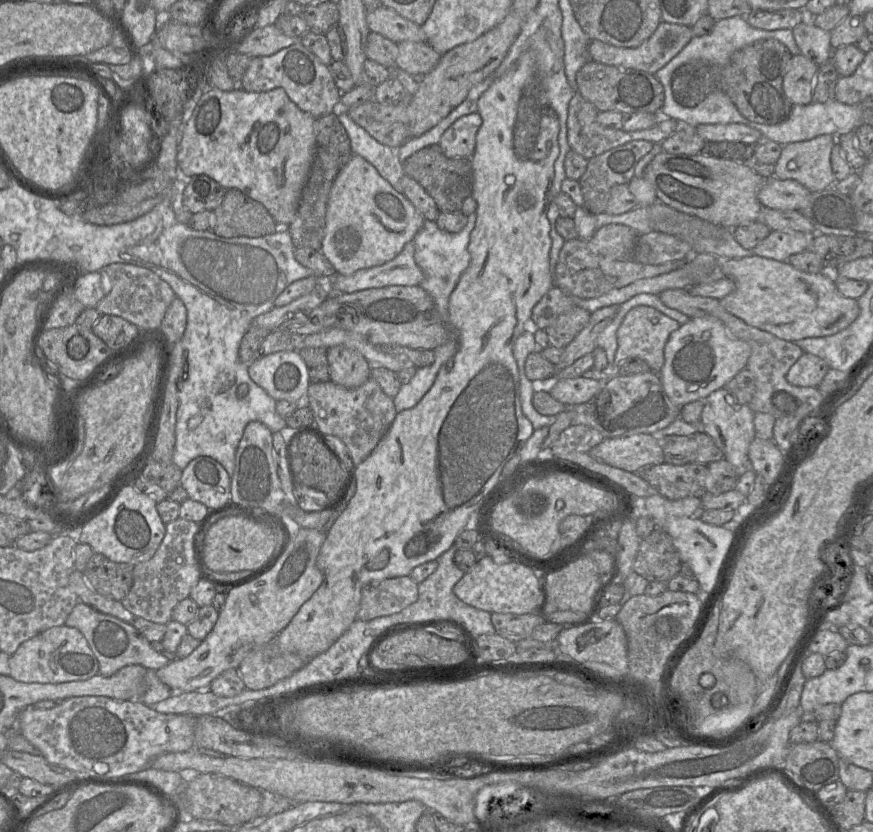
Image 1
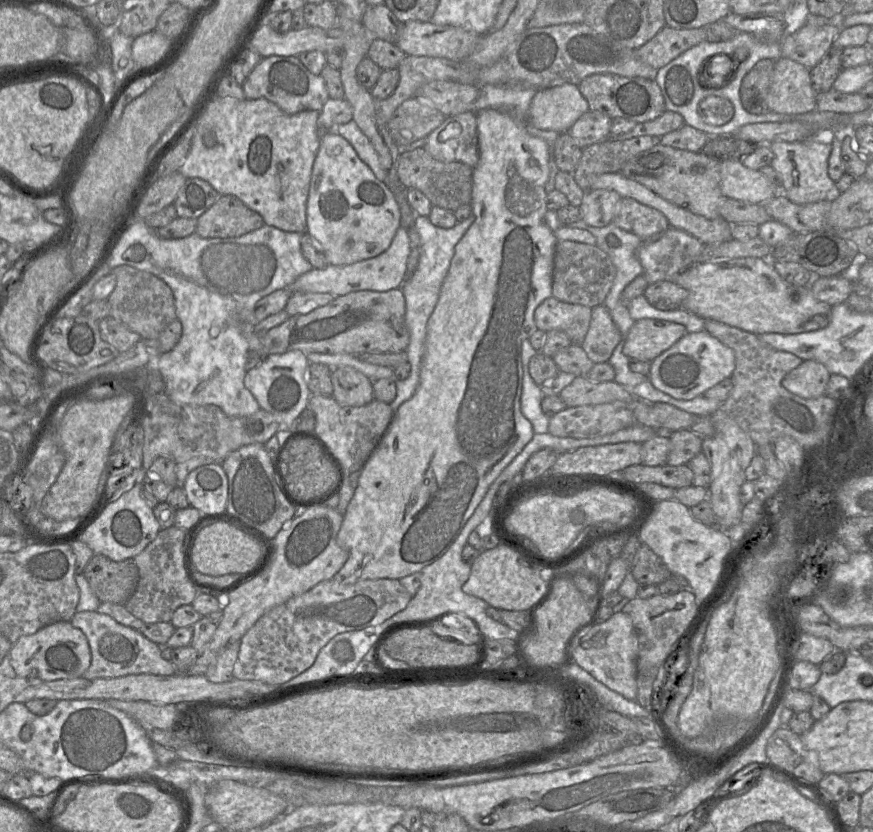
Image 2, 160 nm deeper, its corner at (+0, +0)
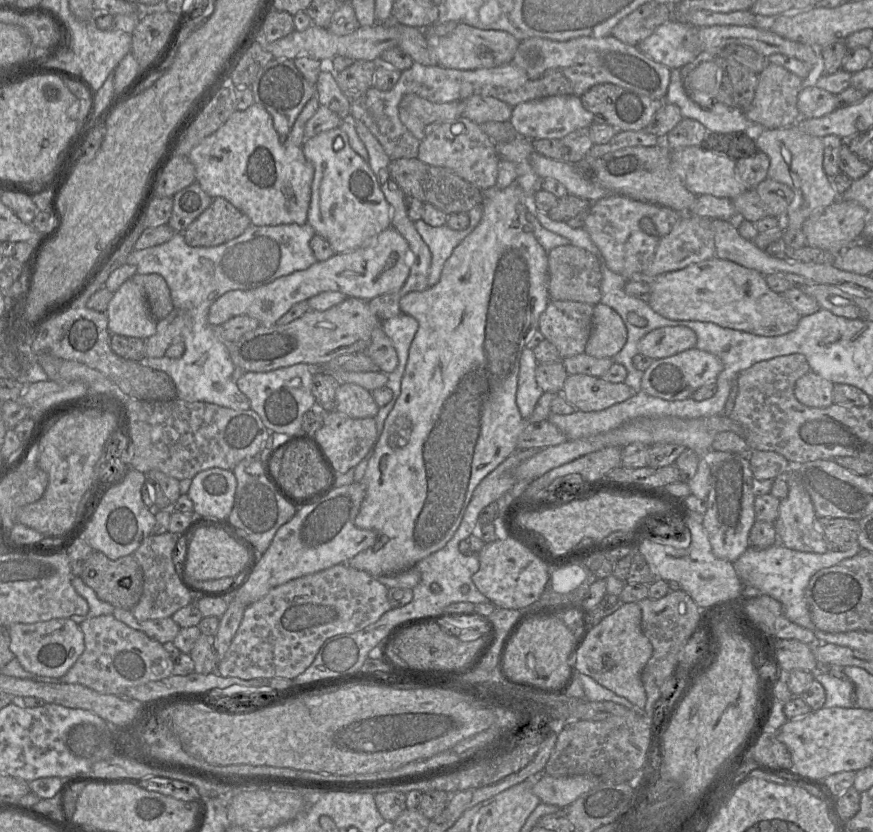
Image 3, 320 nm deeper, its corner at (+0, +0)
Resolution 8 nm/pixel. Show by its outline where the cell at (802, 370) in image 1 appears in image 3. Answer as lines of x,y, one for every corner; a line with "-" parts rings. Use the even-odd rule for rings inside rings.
812,370
800,377
794,387
794,395
803,405
826,408
833,404
834,384

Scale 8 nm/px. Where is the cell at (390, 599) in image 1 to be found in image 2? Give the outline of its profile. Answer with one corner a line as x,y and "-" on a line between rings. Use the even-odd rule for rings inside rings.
334,579
322,581
307,592
293,597
263,615
240,640
233,678
282,684
306,671
313,665
320,650
336,635
383,623
404,610
412,596
398,579
362,580
341,584

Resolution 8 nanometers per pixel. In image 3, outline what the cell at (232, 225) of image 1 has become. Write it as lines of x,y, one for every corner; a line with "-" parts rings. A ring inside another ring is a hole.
223,197
213,198
210,206
205,209
183,232
189,246
212,247
226,243
240,236
249,226
249,217
233,206

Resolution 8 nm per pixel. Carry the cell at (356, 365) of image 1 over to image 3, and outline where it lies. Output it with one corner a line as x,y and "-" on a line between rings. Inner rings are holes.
340,384
335,393
335,410
351,418
374,418
379,407
372,392
353,384

